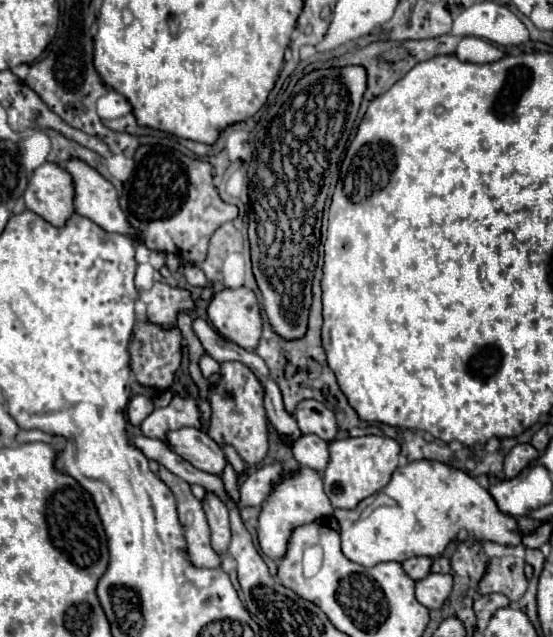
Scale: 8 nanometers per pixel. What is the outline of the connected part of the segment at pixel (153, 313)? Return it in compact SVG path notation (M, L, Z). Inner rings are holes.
M156 282L150 292L140 294L140 300L146 304L148 320L152 320L164 328L176 326L176 314L180 310L194 308L194 302L190 300L188 290L172 288L162 282Z

